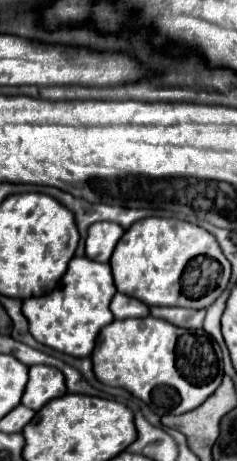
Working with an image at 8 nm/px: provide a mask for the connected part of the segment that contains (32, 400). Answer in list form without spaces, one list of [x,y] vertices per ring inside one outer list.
[[[34,365],[30,367],[30,379],[22,397],[22,405],[38,411],[50,399],[66,395],[64,375],[56,367]]]

